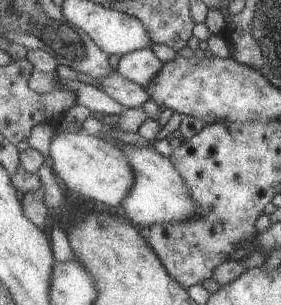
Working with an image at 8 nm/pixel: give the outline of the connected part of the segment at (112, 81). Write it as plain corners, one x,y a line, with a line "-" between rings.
117,70
98,82
101,90
105,90
113,100
123,104
125,108
141,107
151,99
150,92
147,92
146,87
129,80

